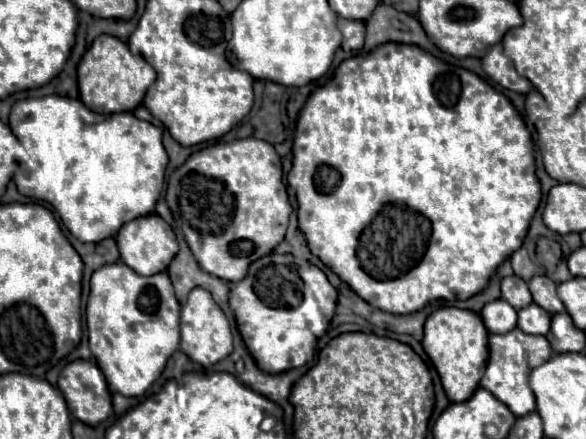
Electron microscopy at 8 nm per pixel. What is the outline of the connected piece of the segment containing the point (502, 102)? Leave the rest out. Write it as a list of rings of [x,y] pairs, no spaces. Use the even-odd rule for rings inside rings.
[[[383,43],[367,55],[355,55],[351,59],[345,59],[337,67],[333,79],[309,95],[297,119],[295,141],[293,141],[293,167],[287,175],[287,181],[289,181],[289,187],[295,191],[295,197],[299,203],[299,209],[297,209],[299,229],[303,231],[311,253],[319,257],[347,285],[351,285],[351,289],[359,297],[363,297],[369,305],[375,305],[377,309],[395,313],[395,315],[415,313],[435,299],[447,299],[447,301],[469,299],[471,295],[483,291],[489,283],[489,277],[495,273],[497,265],[503,263],[503,259],[507,259],[513,251],[521,247],[523,237],[527,235],[529,221],[541,201],[541,185],[535,175],[533,141],[523,119],[511,105],[511,101],[503,93],[493,89],[487,81],[483,81],[479,75],[475,75],[473,71],[447,65],[445,61],[427,53],[425,49],[417,45],[405,45],[405,43]],[[409,205],[425,205],[425,215],[417,209],[411,209]],[[373,217],[387,217],[387,275],[385,279],[373,279],[365,271],[361,271],[357,257],[359,235],[363,227],[371,223]]]

